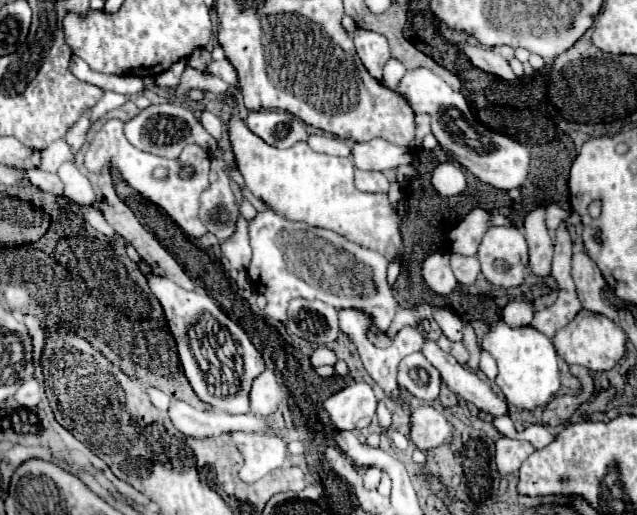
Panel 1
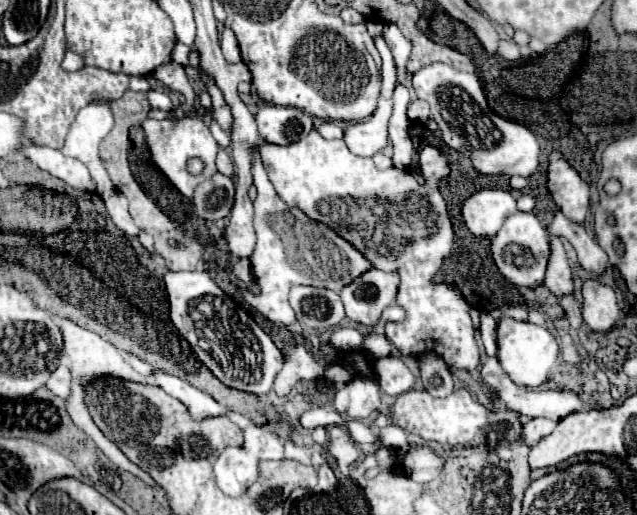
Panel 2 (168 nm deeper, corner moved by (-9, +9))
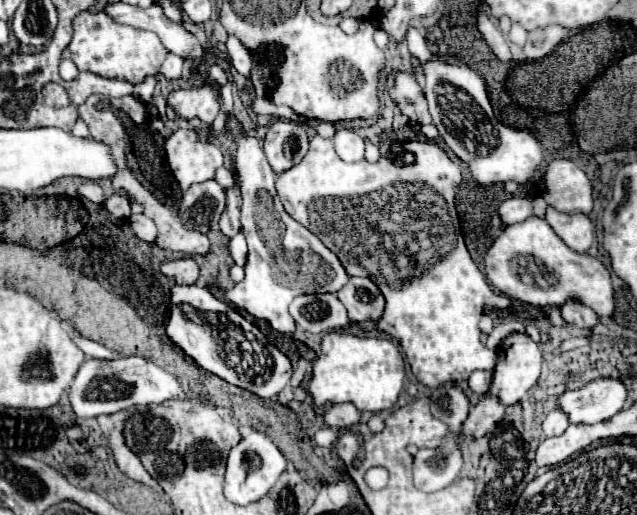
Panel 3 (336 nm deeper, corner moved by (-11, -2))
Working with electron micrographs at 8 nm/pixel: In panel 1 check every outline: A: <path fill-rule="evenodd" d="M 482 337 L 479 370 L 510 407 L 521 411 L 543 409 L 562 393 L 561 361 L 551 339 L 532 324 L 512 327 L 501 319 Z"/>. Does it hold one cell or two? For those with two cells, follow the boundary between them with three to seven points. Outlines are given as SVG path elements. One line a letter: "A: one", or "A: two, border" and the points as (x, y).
A: two, border (481, 350), (485, 350), (495, 361), (497, 372), (492, 383)

